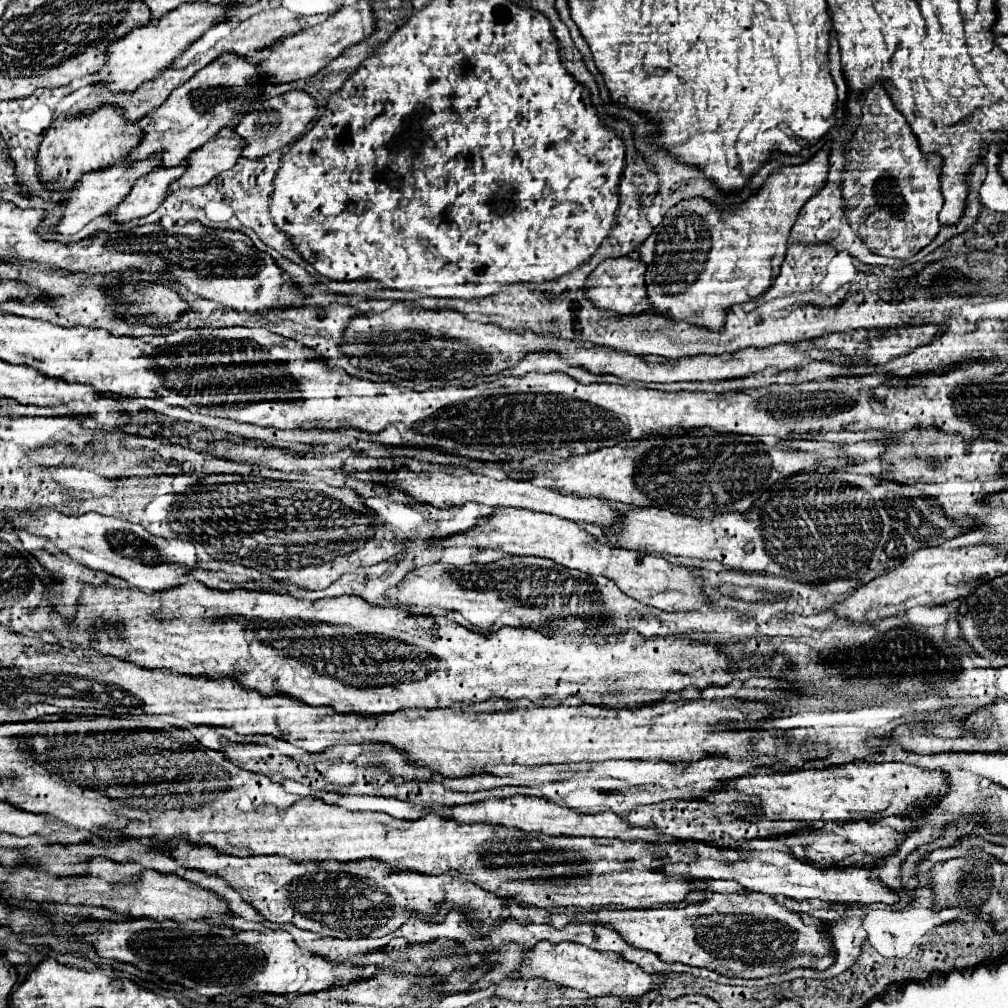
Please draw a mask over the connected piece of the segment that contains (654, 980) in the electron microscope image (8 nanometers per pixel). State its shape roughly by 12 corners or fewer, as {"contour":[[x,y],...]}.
{"contour":[[540,942],[504,948],[470,990],[542,976],[588,996],[638,998],[662,984],[612,952]]}

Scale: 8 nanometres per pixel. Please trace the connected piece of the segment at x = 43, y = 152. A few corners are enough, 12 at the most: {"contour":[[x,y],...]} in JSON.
{"contour":[[102,104],[54,122],[40,144],[40,180],[72,188],[142,140],[140,122]]}

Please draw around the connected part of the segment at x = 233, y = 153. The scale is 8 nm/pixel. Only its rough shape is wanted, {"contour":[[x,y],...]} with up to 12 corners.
{"contour":[[216,136],[170,186],[194,188],[234,168],[244,140]]}

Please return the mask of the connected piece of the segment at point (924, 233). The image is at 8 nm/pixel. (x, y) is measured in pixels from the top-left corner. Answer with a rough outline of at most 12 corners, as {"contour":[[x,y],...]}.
{"contour":[[882,82],[864,94],[844,214],[882,256],[940,230],[942,158]]}

